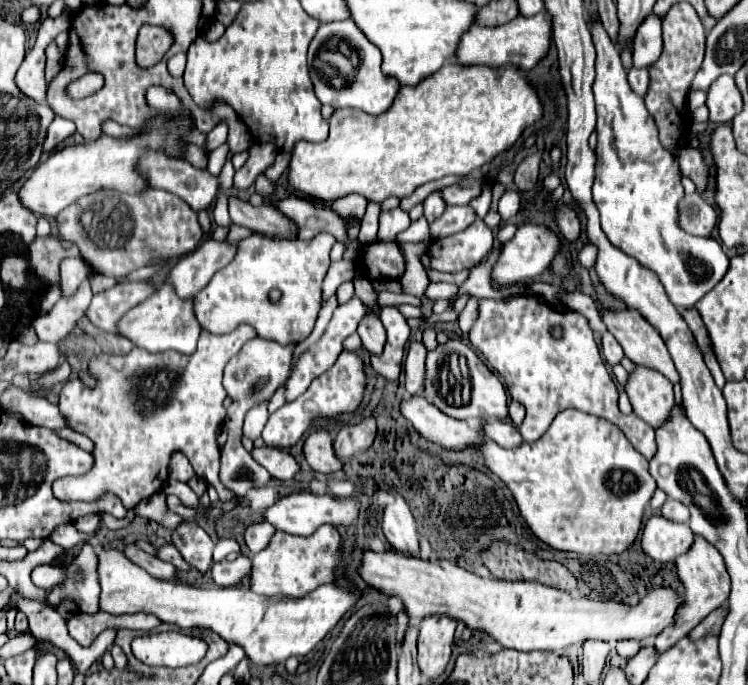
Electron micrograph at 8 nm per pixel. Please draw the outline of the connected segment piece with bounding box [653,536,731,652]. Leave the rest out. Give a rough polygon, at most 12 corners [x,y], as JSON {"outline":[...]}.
{"outline":[[695,536],[677,558],[685,590],[673,628],[655,636],[671,648],[731,592],[723,556]]}

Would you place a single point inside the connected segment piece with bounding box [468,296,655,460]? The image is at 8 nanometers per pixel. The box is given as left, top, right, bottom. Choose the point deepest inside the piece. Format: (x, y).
(546, 374)

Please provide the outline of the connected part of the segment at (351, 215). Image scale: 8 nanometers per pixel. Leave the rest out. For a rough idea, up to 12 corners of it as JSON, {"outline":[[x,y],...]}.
{"outline":[[359,194],[339,198],[329,204],[345,226],[361,220],[367,200]]}

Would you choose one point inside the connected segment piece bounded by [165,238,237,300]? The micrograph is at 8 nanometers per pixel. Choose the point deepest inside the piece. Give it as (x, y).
(190, 274)

